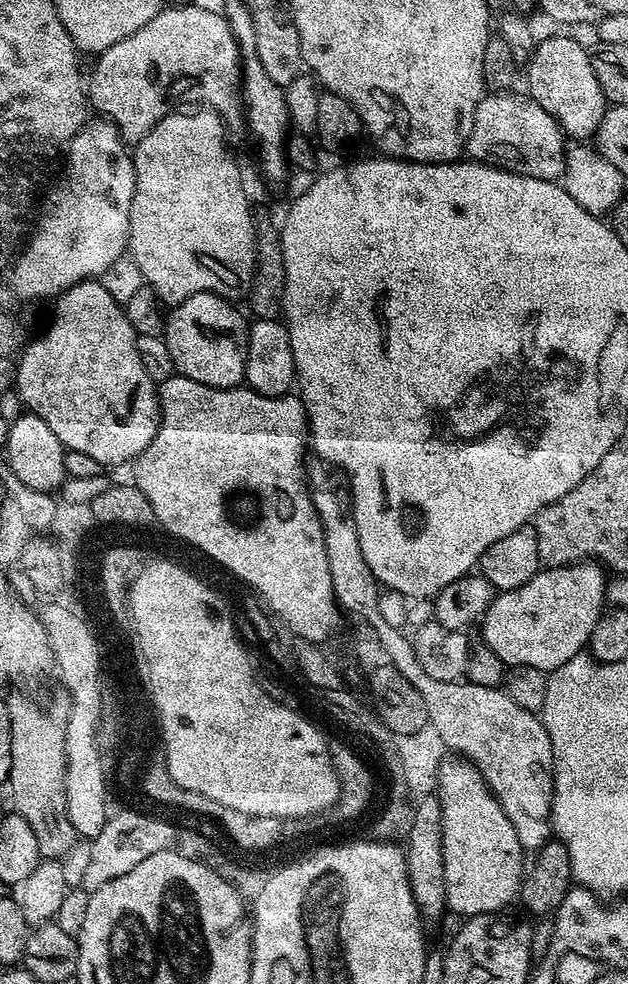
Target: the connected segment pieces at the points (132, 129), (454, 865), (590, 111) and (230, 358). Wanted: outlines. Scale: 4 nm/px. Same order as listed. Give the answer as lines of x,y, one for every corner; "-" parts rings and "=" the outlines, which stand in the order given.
176,4
173,8
168,6
161,7
158,14
154,14
154,18
150,18
150,22
146,22
146,26
142,26
142,30
134,30
134,34
130,34
130,38
122,38
122,42
114,42
114,46
110,46
105,52
99,53
95,57
95,64
90,73
90,79
86,84
86,100
89,105
92,104
97,108
101,117
107,118
116,125
116,129
120,131
120,136
124,139
125,145
134,146
142,138
146,138
146,134
150,134
152,127
157,124
162,117
168,115
170,105
168,99
171,96
181,96
184,100
189,100
189,105
203,106
210,108
212,111
220,115
221,120
227,122
229,125
241,123
242,120
242,65
240,62
239,46
231,33
230,26
227,25
227,20
220,10
215,8
203,8
200,4
=
463,759
444,760
436,775
434,792
440,797
442,806
442,858
446,870
447,911
457,912
460,918
481,916
487,912
504,912
507,904
519,897
520,886
526,875
526,849
518,842
518,834
514,826
510,826
510,818
506,818
502,806
480,779
480,773
=
548,36
535,45
526,65
528,71
527,95
532,97
546,114
560,123
565,137
595,137
602,122
606,101
598,78
594,78
594,66
589,49
583,48
572,36
=
199,292
167,313
163,338
179,375
211,388
238,388
244,384
249,321
240,317
231,299

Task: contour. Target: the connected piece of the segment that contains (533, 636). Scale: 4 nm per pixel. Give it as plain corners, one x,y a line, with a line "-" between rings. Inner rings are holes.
595,562
564,564
560,568
545,567
534,578
530,578
526,586
501,592
494,598
494,602
490,602
484,619
478,624
478,629
484,635
483,647
498,654
498,658
506,666
534,666
545,674
552,672
587,649
590,634
606,608
605,583
605,569

